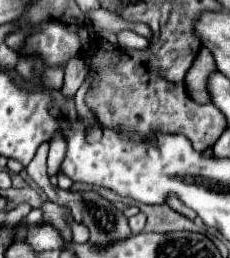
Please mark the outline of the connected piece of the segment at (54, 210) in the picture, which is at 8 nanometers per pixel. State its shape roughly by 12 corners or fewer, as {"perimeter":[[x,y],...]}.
{"perimeter":[[55,203],[43,205],[47,223],[61,231],[63,239],[71,239],[71,229],[65,223],[69,209]]}

